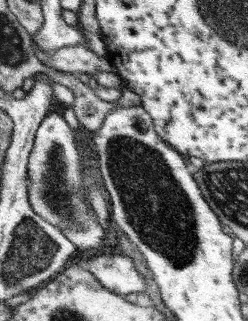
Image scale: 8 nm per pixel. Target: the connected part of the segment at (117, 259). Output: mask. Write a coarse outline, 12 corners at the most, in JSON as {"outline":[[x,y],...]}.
{"outline":[[98,254],[84,265],[103,287],[125,296],[146,279],[125,255]]}

